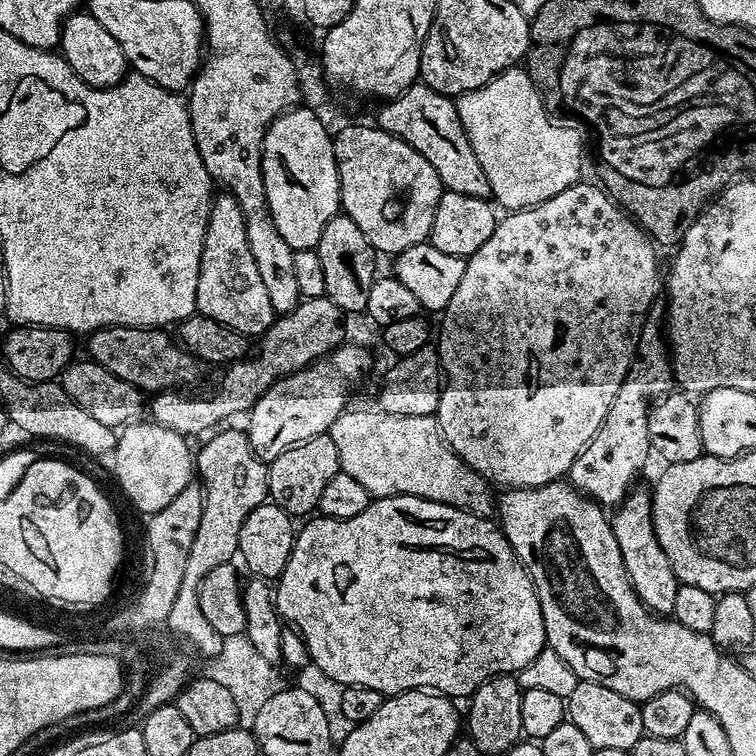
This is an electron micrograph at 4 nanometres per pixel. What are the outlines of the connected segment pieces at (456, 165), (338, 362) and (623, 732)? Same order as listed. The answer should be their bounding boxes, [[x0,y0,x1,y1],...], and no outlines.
[[379,82,492,197],[246,342,371,462],[566,680,645,754]]

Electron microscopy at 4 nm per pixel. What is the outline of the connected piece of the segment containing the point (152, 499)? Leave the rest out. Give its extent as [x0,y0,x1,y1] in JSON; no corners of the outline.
[114,422,194,514]

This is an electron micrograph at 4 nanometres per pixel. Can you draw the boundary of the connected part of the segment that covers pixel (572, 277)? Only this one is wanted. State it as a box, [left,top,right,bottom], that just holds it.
[436,183,662,490]

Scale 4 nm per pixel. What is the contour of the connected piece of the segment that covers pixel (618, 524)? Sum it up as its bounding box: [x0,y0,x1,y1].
[611,488,678,614]

